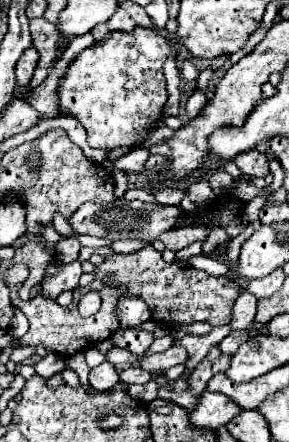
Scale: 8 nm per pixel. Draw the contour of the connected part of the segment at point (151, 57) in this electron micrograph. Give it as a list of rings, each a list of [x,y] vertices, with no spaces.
[[[137,26],[133,34],[111,32],[105,40],[85,48],[59,80],[59,108],[77,118],[93,148],[133,148],[159,124],[167,102],[163,64],[169,56],[169,42],[155,30]]]

